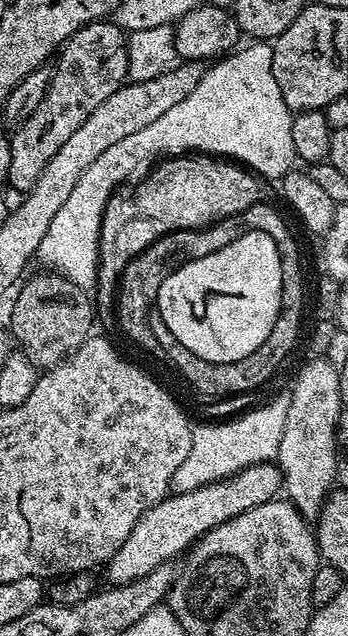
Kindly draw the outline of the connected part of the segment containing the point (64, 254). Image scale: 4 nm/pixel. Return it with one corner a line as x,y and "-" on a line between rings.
254,40
246,45
250,46
244,47
245,45
243,45
225,56
219,57
215,61
218,63
207,69
206,75
200,80
198,87
185,100
180,100
180,104
176,104
176,108
164,112
164,116
160,116
160,120
152,120
152,124
148,124
148,128
140,128
140,132
132,132
132,136
112,144
112,148
108,148
108,152
102,153
86,169
84,176
80,176
80,181
76,183
76,188
72,188
68,200
64,200
60,212
56,212
56,216
52,216
52,224
36,255
37,261
40,260
46,265
43,267
61,274
63,278
76,284
81,290
93,291
98,285
98,241
100,240
104,208
108,204
108,200
123,184
134,179
145,178
159,160
165,160
171,156
185,156
191,152
201,152
233,160
235,163
249,168
255,175
261,176
263,179
281,180
290,173
296,162
292,144
294,114
288,108
288,104
284,104
284,96
280,96
280,84
276,84
276,76
272,76
274,47
266,40

